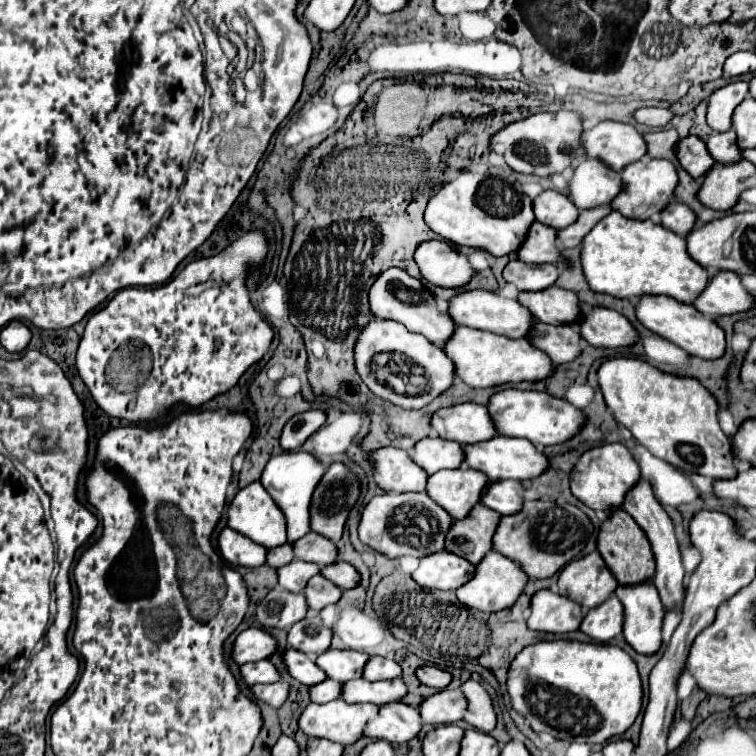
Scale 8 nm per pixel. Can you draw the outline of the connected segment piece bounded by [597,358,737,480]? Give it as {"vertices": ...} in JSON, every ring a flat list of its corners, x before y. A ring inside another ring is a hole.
{"vertices":[[611,358,603,362,597,376,613,418,653,456,675,468,697,472,711,480,735,478,737,470,733,464,731,440,723,434,717,420,719,404,695,378,665,374,635,358]]}

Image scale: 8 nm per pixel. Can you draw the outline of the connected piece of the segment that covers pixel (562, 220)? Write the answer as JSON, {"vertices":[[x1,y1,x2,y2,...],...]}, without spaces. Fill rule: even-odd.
{"vertices":[[553,190,537,196,533,200,533,208,537,220,555,230,563,230,563,226,569,226,575,218,579,218,579,208,569,200,569,196]]}

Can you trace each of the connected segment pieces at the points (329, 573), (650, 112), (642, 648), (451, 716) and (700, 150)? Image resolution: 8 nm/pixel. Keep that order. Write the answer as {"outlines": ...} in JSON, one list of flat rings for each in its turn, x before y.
{"outlines":[[[335,562,333,566,325,566,321,570,321,574,325,578,329,578,333,584,337,584,339,588,343,588,343,590,355,588,359,584,359,580,361,580,359,572,351,564,347,564,347,562]],[[639,108,635,112,635,120,647,126,655,126,655,128,663,128,671,122,675,114,669,108]],[[651,582,637,586,619,586,615,594,625,608,623,636,629,646,645,656,657,654,663,644,661,626,665,610,655,586]],[[441,690,433,696,429,696,421,706,421,718,425,724,431,726,447,726,457,720,463,720,463,714,467,710,467,698,463,698,461,690]],[[689,136,683,138,677,144,677,158,681,162,681,166,693,176,693,178,701,178,703,174,707,174,707,170,711,170,711,166,715,164,715,160,711,158,705,142,697,136]]]}

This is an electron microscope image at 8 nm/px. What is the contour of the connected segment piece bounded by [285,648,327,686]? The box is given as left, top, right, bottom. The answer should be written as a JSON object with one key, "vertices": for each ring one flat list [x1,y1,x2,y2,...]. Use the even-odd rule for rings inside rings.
{"vertices":[[289,648,285,652,285,664,289,668,289,674,299,680,305,686,315,686,323,680,327,680,327,674,323,674,323,670,319,670,319,666,303,652]]}

